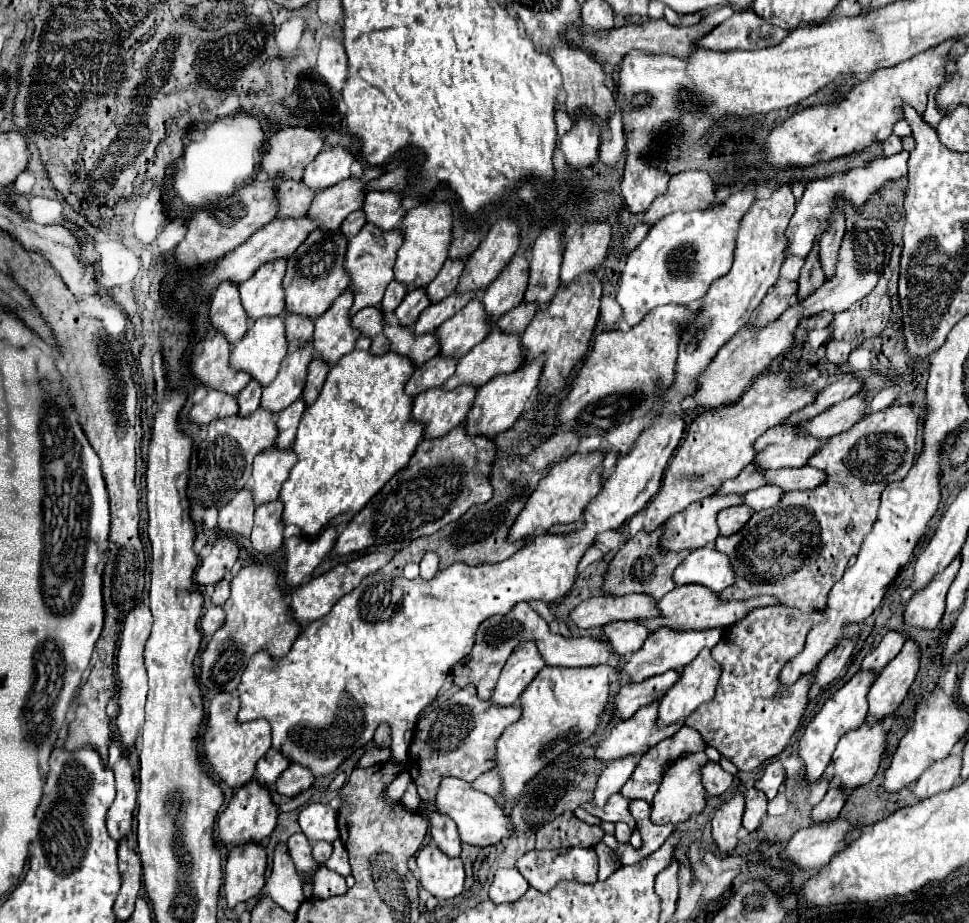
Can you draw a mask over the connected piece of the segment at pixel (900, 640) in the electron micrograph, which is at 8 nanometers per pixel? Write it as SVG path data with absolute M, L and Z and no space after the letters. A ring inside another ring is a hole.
M887 632L885 638L881 640L881 644L865 656L861 670L873 672L877 676L899 654L903 644L905 644L905 636L901 632Z

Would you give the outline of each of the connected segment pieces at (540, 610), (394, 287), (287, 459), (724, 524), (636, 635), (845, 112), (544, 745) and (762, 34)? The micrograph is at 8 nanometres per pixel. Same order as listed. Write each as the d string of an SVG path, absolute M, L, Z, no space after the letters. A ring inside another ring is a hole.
M533 600L533 602L529 602L531 606L533 606L533 610L535 610L538 614L540 614L548 624L552 623L555 620L555 616L550 609L549 605L543 601Z
M393 280L393 282L387 286L387 292L385 292L383 302L381 302L381 310L383 310L383 314L393 312L393 310L401 304L401 300L403 300L405 294L407 294L407 288L405 288L403 284L399 284L399 282Z
M275 446L255 458L253 476L249 482L255 506L275 502L279 498L281 486L289 476L289 470L295 466L295 462L297 458L291 450L277 450Z
M731 506L721 510L721 514L717 514L717 524L721 530L721 536L731 536L735 532L739 532L743 528L743 524L751 518L751 510L747 506Z
M609 622L603 626L603 634L609 640L609 644L613 646L613 650L617 650L617 654L627 654L627 652L635 652L643 646L645 638L649 636L647 628L637 624L637 622Z
M943 42L933 50L917 54L893 68L881 68L873 78L853 86L843 100L799 110L789 120L779 124L767 138L767 162L775 168L813 166L821 160L831 160L843 154L853 154L869 146L873 140L889 138L891 128L903 118L903 106L911 104L919 114L925 112L927 92L945 82L945 64L951 42Z
M601 664L589 668L545 666L523 690L519 696L523 714L501 734L495 746L495 772L501 778L501 794L505 802L515 802L523 794L529 780L549 766L549 762L595 734L595 728L601 724L601 716L605 716L609 706L609 676L613 672L617 670Z
M753 10L737 12L731 18L727 18L723 24L719 24L715 30L705 34L705 38L699 38L695 42L695 48L707 48L707 50L717 50L717 52L727 52L727 50L761 50L779 44L787 36L785 30L773 28Z

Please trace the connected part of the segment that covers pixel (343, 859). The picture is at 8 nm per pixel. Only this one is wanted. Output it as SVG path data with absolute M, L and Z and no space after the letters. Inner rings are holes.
M335 842L333 846L333 856L325 862L325 866L337 874L341 874L343 878L351 876L351 866L349 866L349 858L345 854L345 846L341 842Z

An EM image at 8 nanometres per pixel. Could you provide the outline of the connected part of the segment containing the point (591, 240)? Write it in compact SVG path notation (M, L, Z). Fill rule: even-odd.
M607 222L587 224L577 228L575 236L567 242L561 264L561 284L573 282L583 272L595 272L607 256L611 226Z

